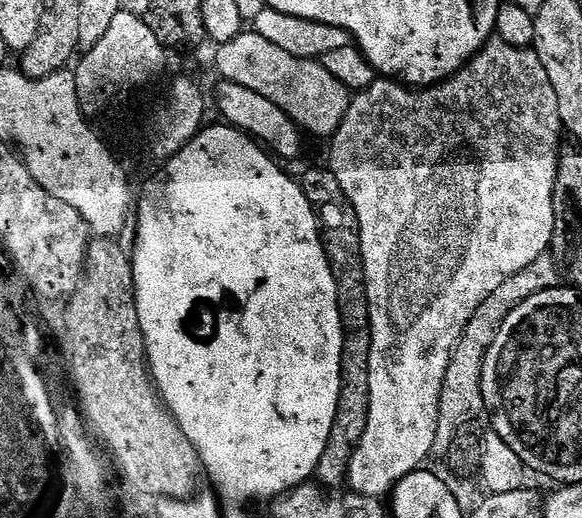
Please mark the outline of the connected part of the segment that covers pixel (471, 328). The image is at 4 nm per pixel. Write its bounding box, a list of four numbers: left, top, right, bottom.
[436,274,530,450]

